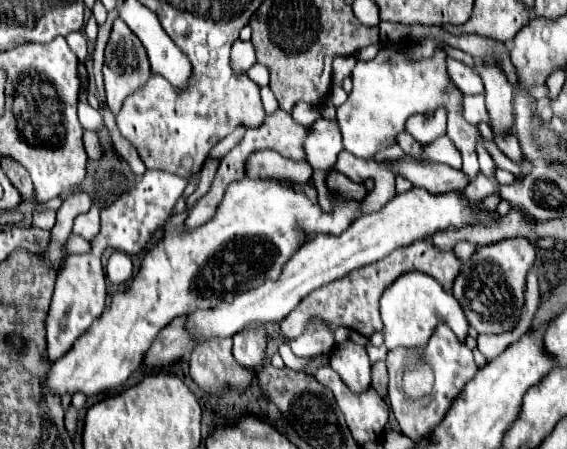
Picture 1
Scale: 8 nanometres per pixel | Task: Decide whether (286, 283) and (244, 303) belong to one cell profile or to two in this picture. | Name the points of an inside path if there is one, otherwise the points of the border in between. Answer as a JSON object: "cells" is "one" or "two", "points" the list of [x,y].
{"cells":"one","points":[[266,302]]}

